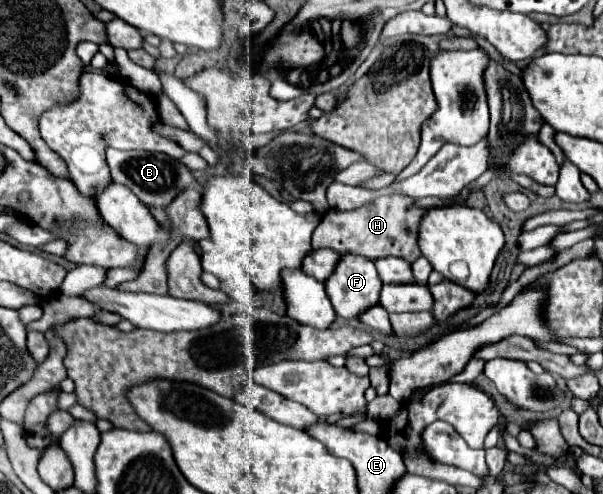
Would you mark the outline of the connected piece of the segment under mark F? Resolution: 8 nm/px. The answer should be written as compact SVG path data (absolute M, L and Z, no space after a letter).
M341 256L337 262L337 268L333 270L333 276L325 280L325 292L341 318L357 318L365 308L373 306L379 302L379 292L381 292L381 278L375 270L375 264L371 260L365 260L363 256Z

